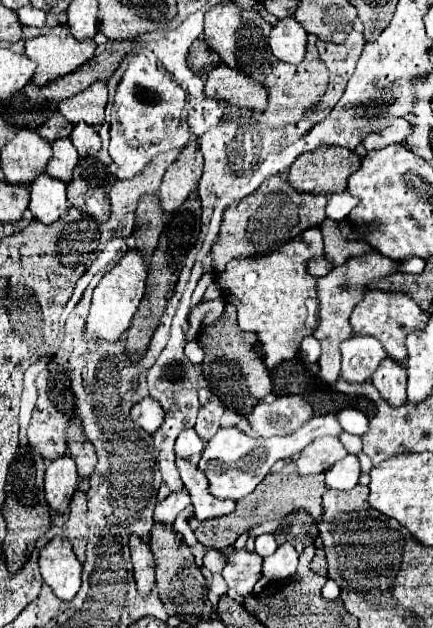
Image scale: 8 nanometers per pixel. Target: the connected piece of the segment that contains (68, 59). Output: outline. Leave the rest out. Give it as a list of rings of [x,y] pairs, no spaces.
[[[59,24],[49,30],[49,34],[27,38],[25,54],[37,62],[37,70],[33,74],[33,82],[37,86],[45,86],[55,78],[75,72],[87,60],[91,60],[95,52],[95,40],[79,42],[73,38],[67,24]]]

